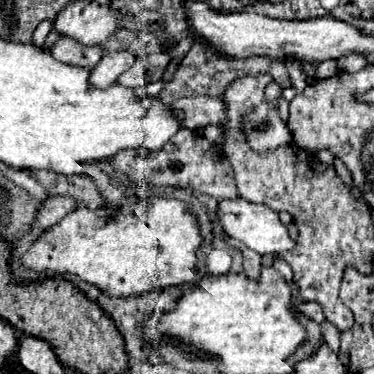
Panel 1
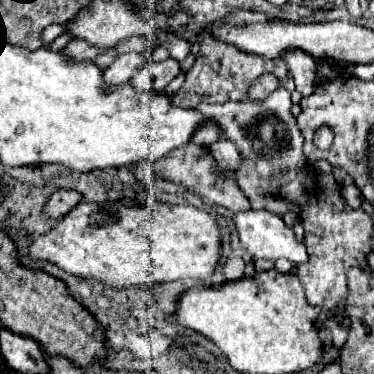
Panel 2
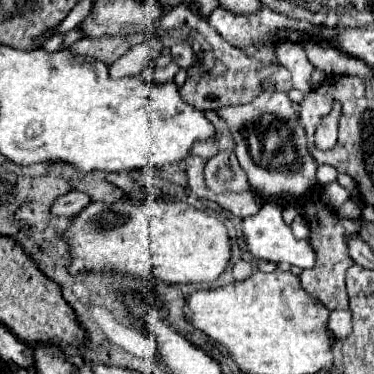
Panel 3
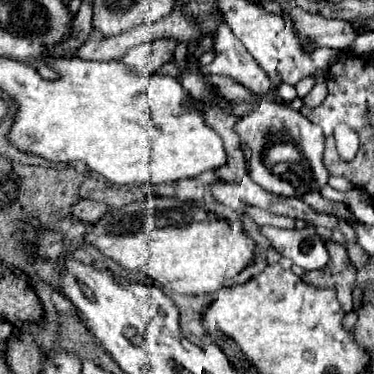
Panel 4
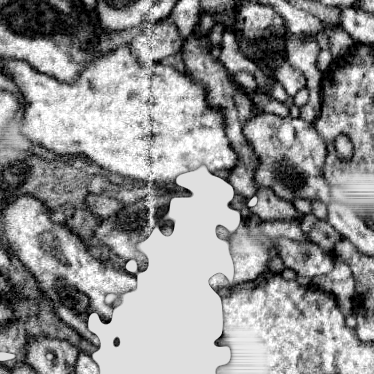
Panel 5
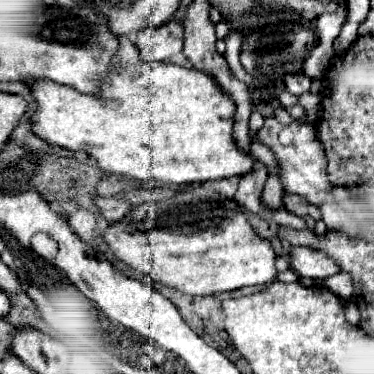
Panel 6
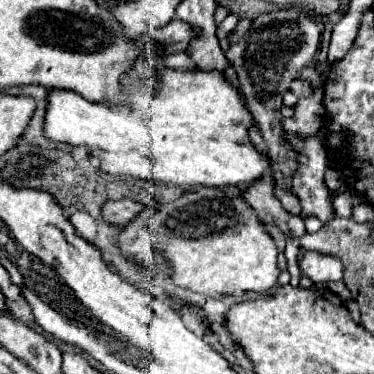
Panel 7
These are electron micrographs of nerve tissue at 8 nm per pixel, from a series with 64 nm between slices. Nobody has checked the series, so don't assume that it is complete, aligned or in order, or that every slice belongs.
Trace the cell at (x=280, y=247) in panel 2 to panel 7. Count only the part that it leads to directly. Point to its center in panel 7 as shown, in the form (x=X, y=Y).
(x=322, y=269)

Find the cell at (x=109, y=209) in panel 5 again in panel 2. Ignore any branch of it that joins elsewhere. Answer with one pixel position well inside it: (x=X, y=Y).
(x=63, y=201)

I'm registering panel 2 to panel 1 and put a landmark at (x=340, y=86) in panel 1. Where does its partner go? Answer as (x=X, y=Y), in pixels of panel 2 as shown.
(x=347, y=91)

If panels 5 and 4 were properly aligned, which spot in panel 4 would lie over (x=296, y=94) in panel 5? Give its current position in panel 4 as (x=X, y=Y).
(x=298, y=88)

